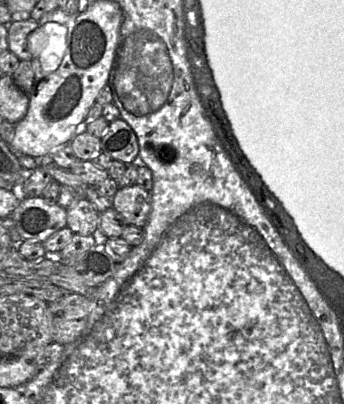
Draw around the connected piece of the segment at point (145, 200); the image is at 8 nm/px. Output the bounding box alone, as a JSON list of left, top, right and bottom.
[113,185,151,228]

